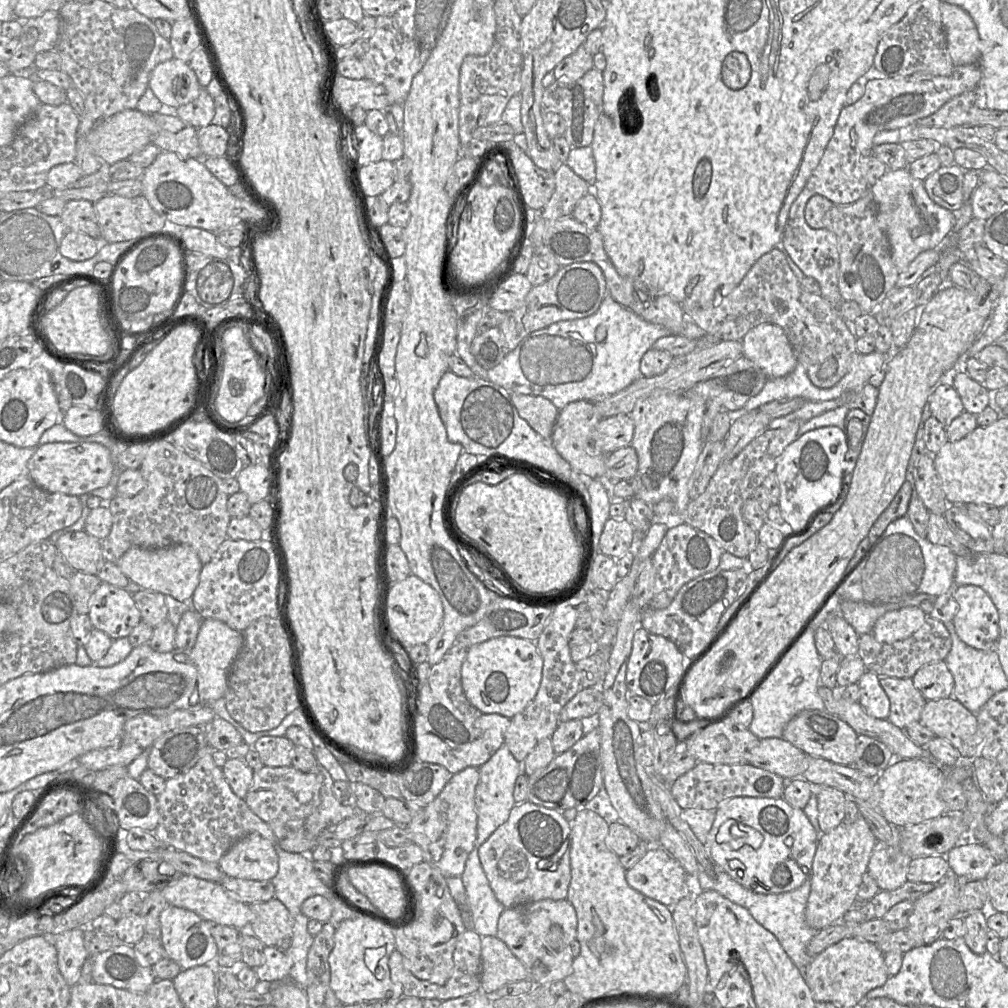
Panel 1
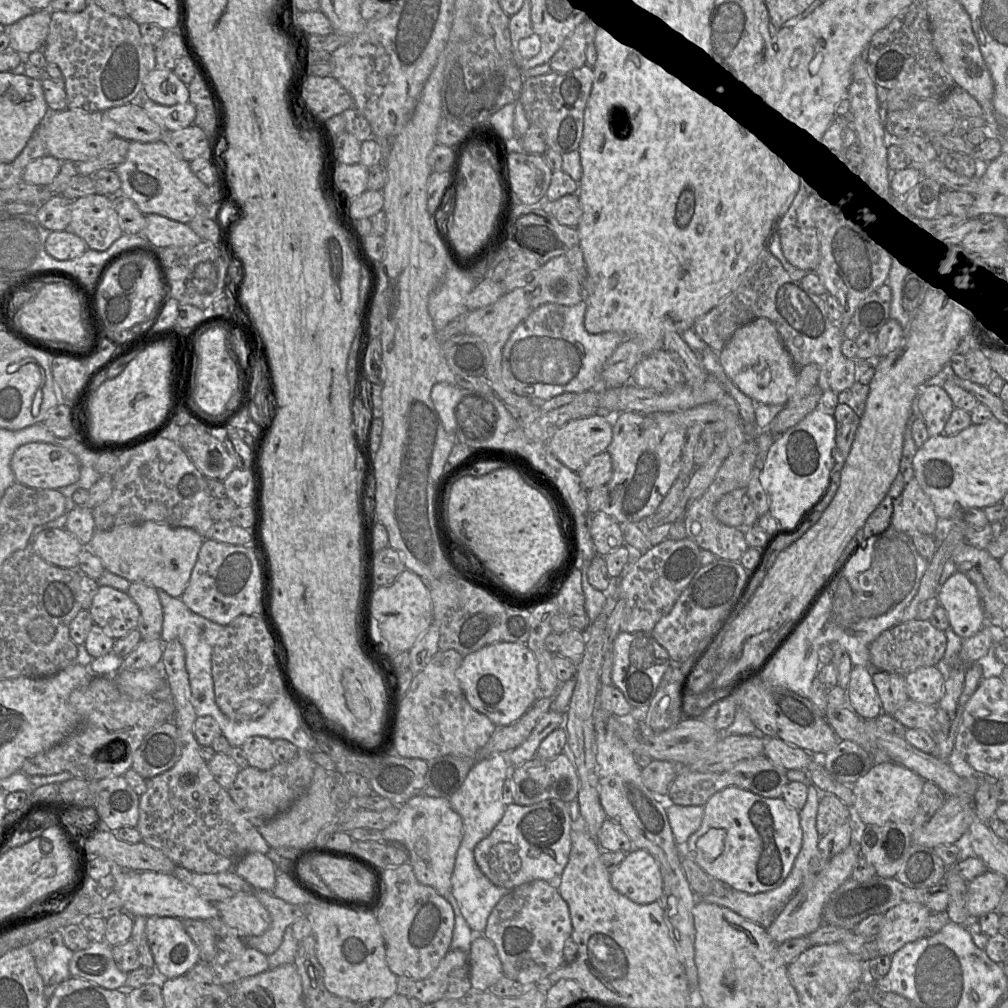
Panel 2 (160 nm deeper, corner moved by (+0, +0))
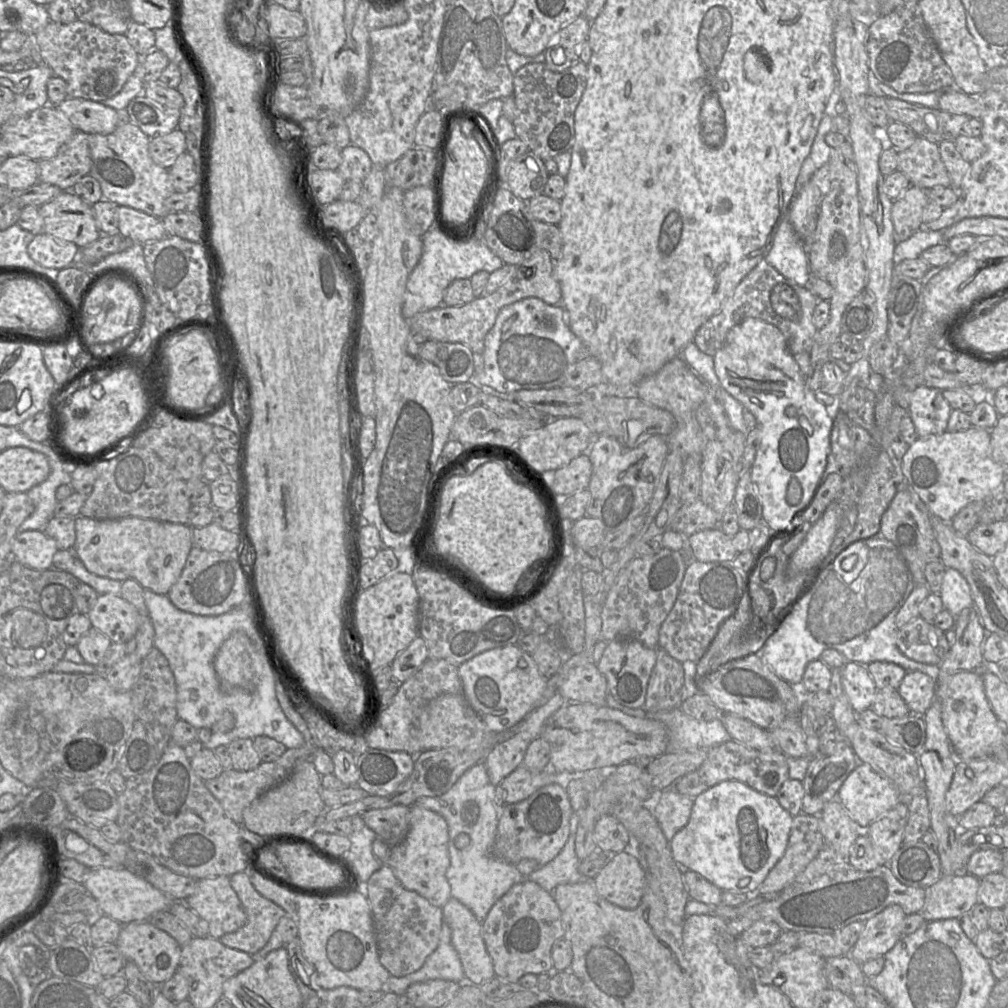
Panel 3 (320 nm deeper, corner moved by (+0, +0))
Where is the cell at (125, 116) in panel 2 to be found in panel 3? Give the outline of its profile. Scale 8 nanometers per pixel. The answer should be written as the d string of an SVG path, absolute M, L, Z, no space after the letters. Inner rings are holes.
M66 98L63 102L54 106L66 115L76 131L89 134L110 134L114 132L119 125L129 122L126 108L115 110L102 102L82 98Z

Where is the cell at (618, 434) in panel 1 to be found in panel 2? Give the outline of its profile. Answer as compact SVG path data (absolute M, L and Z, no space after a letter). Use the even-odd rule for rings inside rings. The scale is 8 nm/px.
M601 415L572 420L547 442L552 454L574 472L579 472L596 455L607 450L612 441L612 425Z

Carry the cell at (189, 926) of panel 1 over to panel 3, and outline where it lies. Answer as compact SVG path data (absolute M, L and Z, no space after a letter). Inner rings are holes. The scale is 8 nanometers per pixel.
M148 921L122 926L115 944L126 961L134 962L143 975L158 986L168 981L178 971L182 946L168 933Z

